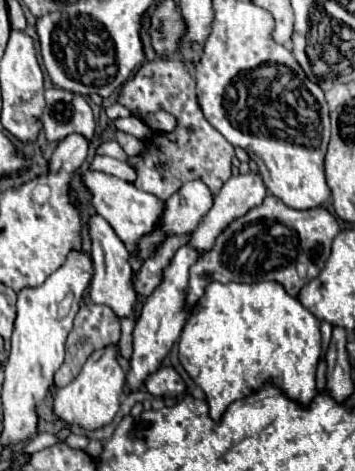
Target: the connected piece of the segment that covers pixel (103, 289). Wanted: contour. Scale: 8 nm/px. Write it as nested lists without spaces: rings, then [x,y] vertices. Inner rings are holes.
[[[93,214],[89,220],[87,220],[87,226],[89,226],[89,236],[91,236],[91,256],[93,256],[93,264],[95,264],[95,274],[93,274],[93,280],[91,280],[91,300],[95,304],[107,304],[113,308],[113,312],[121,318],[121,340],[119,340],[119,352],[123,358],[130,360],[131,354],[133,354],[133,328],[135,328],[135,320],[139,316],[139,310],[141,310],[141,304],[143,304],[143,298],[139,296],[137,298],[137,292],[131,284],[131,278],[133,278],[133,272],[131,272],[131,264],[129,264],[129,250],[125,248],[125,244],[121,242],[121,238],[115,234],[115,230],[109,226],[109,222],[99,216],[99,214]]]

